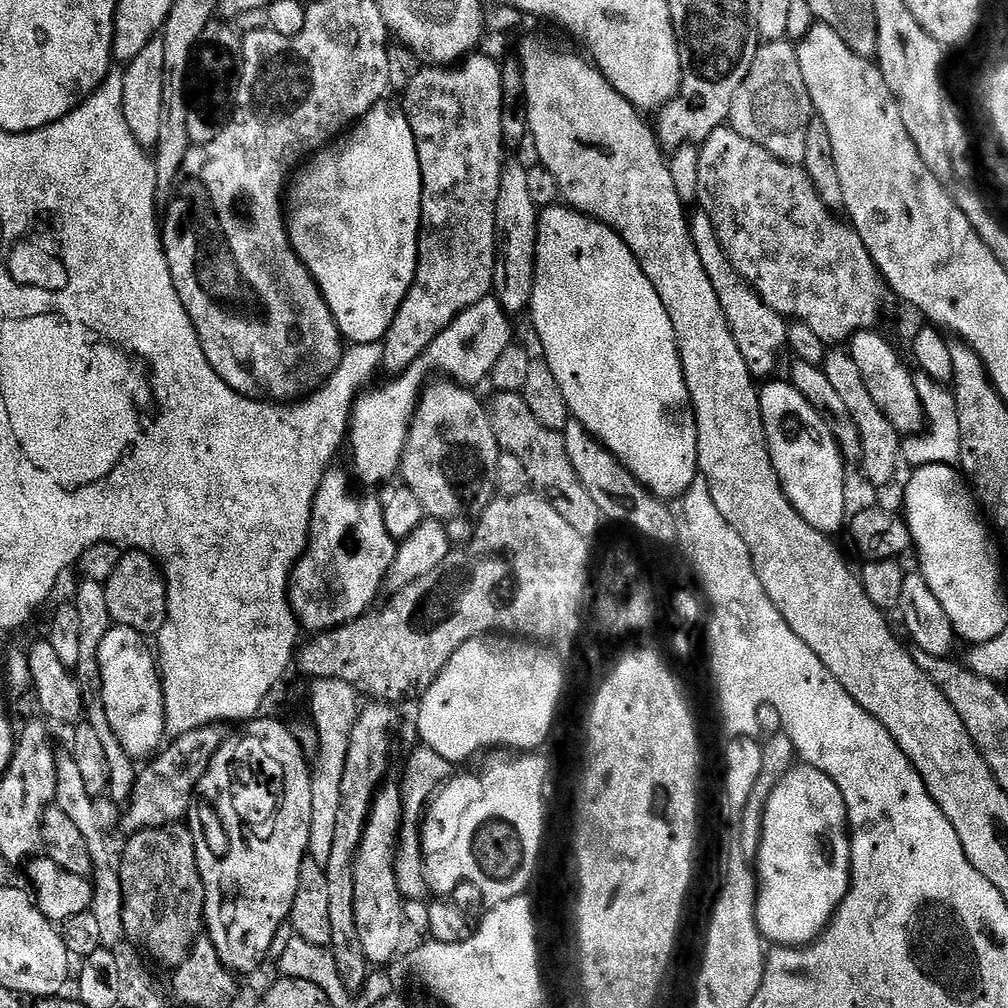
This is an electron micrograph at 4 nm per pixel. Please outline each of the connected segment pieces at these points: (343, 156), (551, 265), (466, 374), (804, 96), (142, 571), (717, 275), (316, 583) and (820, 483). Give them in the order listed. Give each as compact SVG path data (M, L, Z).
M392 98L379 100L365 116L360 117L358 123L351 131L321 148L295 173L294 179L290 184L290 207L286 212L288 236L292 239L292 248L300 255L300 260L308 267L312 277L316 279L320 293L324 295L324 300L330 306L332 316L336 320L337 326L340 327L340 335L349 345L381 343L384 335L388 332L388 327L392 324L394 314L398 314L398 310L410 290L412 280L416 277L416 256L420 253L421 202L422 174L420 173L414 134L410 130L410 122L406 118L403 107L397 101L395 104Z
M571 206L564 208L548 208L539 213L536 225L536 277L532 287L532 328L540 339L542 359L550 366L550 374L558 382L558 390L562 390L562 398L566 398L571 419L583 426L595 440L599 440L615 459L624 463L624 468L634 474L639 487L649 488L651 495L660 497L661 501L679 501L690 490L698 475L698 426L696 415L692 409L692 399L686 386L686 378L680 361L680 348L676 345L674 322L670 322L670 314L666 314L666 306L662 306L662 298L658 298L658 290L646 278L640 263L626 246L626 242L613 228L607 228L602 222L577 212Z
M486 295L477 304L458 314L458 318L428 349L406 371L392 378L385 388L373 387L357 395L352 405L352 419L346 437L347 447L352 447L351 475L355 479L357 476L364 484L384 484L387 480L397 479L408 427L412 424L412 415L420 402L420 394L430 378L439 374L465 386L477 386L483 380L485 383L491 377L498 358L502 358L507 348L513 347L512 320L513 317L495 295Z
M783 38L770 40L759 46L761 48L756 53L751 53L750 63L734 94L728 115L730 126L735 132L742 134L742 138L774 154L774 158L785 160L787 164L803 165L806 130L814 117L814 109L806 90L806 82L802 78L802 66L798 66L797 45Z
M125 551L118 566L114 566L114 574L110 574L104 588L113 625L132 628L145 634L158 634L170 619L168 581L164 579L160 565L145 552Z
M702 210L691 213L688 229L698 250L698 258L702 258L702 267L710 277L710 286L714 286L714 294L718 294L722 314L726 314L730 334L734 342L738 342L738 351L741 352L742 358L746 358L746 366L752 371L753 377L771 377L775 373L772 371L775 370L776 363L780 360L780 351L784 352L789 347L789 321L770 306L766 306L766 302L752 289L751 284L738 274L738 270L724 252L710 218Z
M325 471L320 480L312 503L312 530L308 537L308 546L304 555L296 561L290 581L292 611L296 614L299 627L303 631L305 628L308 634L330 632L333 628L341 628L343 624L367 613L375 605L372 603L375 602L376 595L385 587L385 580L398 547L398 542L386 528L383 503L372 496L364 496L359 500L348 485L349 473L332 471Z
M772 378L768 384L759 389L760 413L762 414L762 426L768 443L768 454L772 459L772 466L780 479L780 486L788 501L792 503L794 510L814 526L814 530L825 534L836 534L840 527L845 527L848 512L848 492L844 489L844 468L846 461L840 452L838 442L834 434L830 434L830 426L826 426L824 419L798 394L798 390L787 379L776 380Z

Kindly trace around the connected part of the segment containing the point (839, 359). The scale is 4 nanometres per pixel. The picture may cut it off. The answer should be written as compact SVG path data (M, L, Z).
M832 350L827 353L823 362L826 378L835 387L836 393L846 401L850 415L854 417L854 426L858 426L858 434L862 434L862 450L864 459L862 469L872 484L888 484L896 476L896 467L902 464L902 436L895 426L888 421L886 414L878 410L878 402L870 398L870 390L866 390L866 382L862 382L862 373L854 362L851 351Z

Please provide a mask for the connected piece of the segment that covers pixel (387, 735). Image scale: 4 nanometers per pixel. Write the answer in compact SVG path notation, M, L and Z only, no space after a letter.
M387 702L369 703L369 708L359 713L356 725L349 736L349 753L342 777L341 805L338 811L338 826L335 827L334 850L326 867L330 888L330 926L332 942L330 953L336 960L341 980L352 993L357 993L370 973L369 961L364 958L362 942L358 938L354 898L356 897L356 855L368 825L372 803L385 783L388 772L388 754L392 746L391 728L396 724L397 709Z

